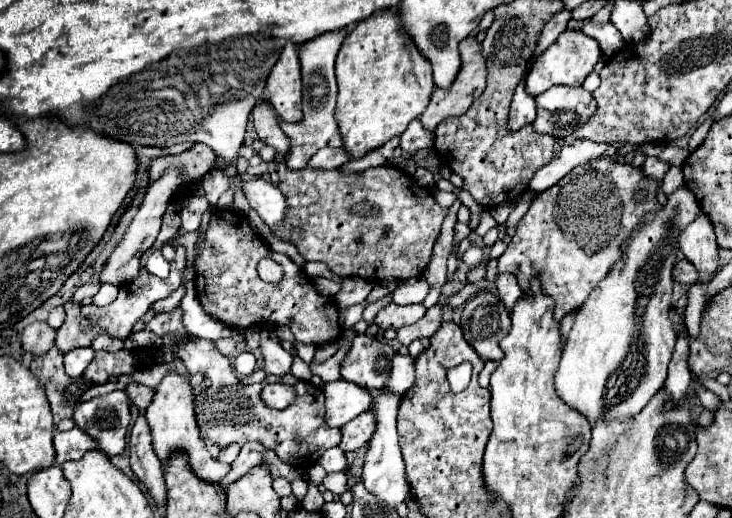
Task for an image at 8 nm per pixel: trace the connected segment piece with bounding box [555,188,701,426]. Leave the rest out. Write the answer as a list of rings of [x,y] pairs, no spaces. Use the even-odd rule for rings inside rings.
[[[679,188],[667,200],[667,204],[653,216],[649,224],[645,224],[637,236],[633,236],[623,252],[615,270],[607,274],[599,286],[589,294],[587,302],[577,310],[575,324],[569,332],[569,338],[563,346],[561,364],[555,374],[555,390],[557,396],[593,426],[597,420],[603,422],[625,422],[631,420],[641,408],[661,390],[667,378],[667,366],[671,352],[677,342],[677,334],[669,322],[669,308],[671,308],[671,292],[673,292],[673,278],[671,270],[677,262],[677,236],[679,230],[701,212],[701,206],[695,202],[695,196],[687,188]]]

